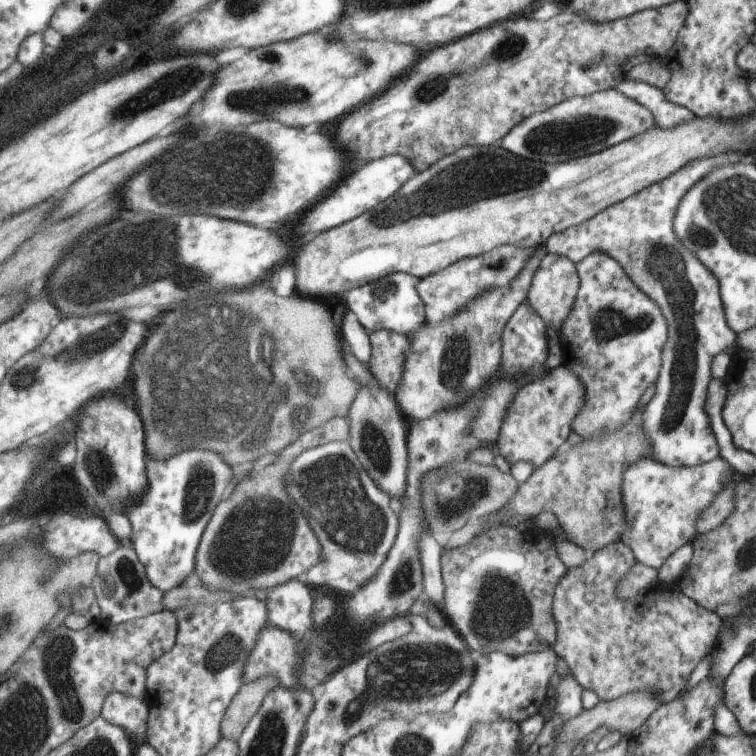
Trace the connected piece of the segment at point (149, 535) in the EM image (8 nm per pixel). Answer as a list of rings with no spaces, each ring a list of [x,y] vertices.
[[[201,448],[183,450],[166,461],[149,457],[148,472],[149,491],[128,510],[127,514],[132,525],[131,542],[145,565],[152,585],[167,595],[176,595],[183,591],[181,584],[185,584],[196,573],[197,554],[202,536],[216,508],[225,500],[232,488],[235,472],[224,456],[214,450],[201,450]]]

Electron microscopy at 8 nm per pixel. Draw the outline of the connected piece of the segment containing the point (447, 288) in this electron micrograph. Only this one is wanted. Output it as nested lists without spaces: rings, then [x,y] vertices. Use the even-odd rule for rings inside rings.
[[[511,245],[494,248],[480,256],[456,260],[433,275],[425,275],[418,279],[417,291],[425,304],[425,320],[427,323],[441,323],[454,318],[466,304],[473,302],[479,295],[486,294],[494,288],[509,286],[522,266],[534,255],[534,248],[522,249]]]

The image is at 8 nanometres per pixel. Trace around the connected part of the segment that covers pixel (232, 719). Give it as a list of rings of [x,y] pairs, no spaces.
[[[265,677],[243,685],[223,719],[223,738],[239,740],[249,721],[259,712],[266,696],[277,685],[279,682],[275,677]]]

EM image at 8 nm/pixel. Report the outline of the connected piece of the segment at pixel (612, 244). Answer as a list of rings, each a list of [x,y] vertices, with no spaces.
[[[725,151],[714,157],[699,158],[687,163],[673,175],[658,183],[612,204],[605,210],[593,215],[582,223],[570,226],[566,231],[552,234],[544,243],[547,253],[567,257],[577,263],[594,252],[611,257],[625,272],[629,279],[645,293],[660,309],[665,317],[669,332],[661,352],[661,370],[654,380],[653,396],[642,410],[642,433],[650,446],[650,458],[653,461],[674,467],[695,467],[711,462],[719,456],[717,440],[711,430],[711,418],[705,410],[707,386],[710,380],[710,362],[715,355],[729,352],[735,344],[737,334],[729,328],[725,320],[722,300],[719,296],[719,280],[701,261],[683,248],[682,242],[675,236],[673,220],[679,208],[679,202],[697,182],[717,168],[737,163],[742,154],[737,151]]]

